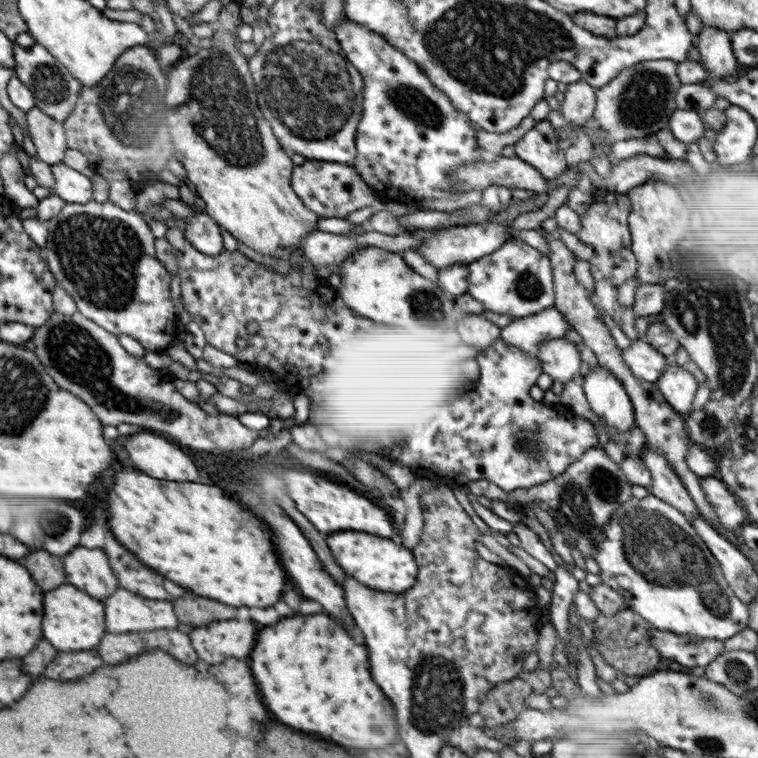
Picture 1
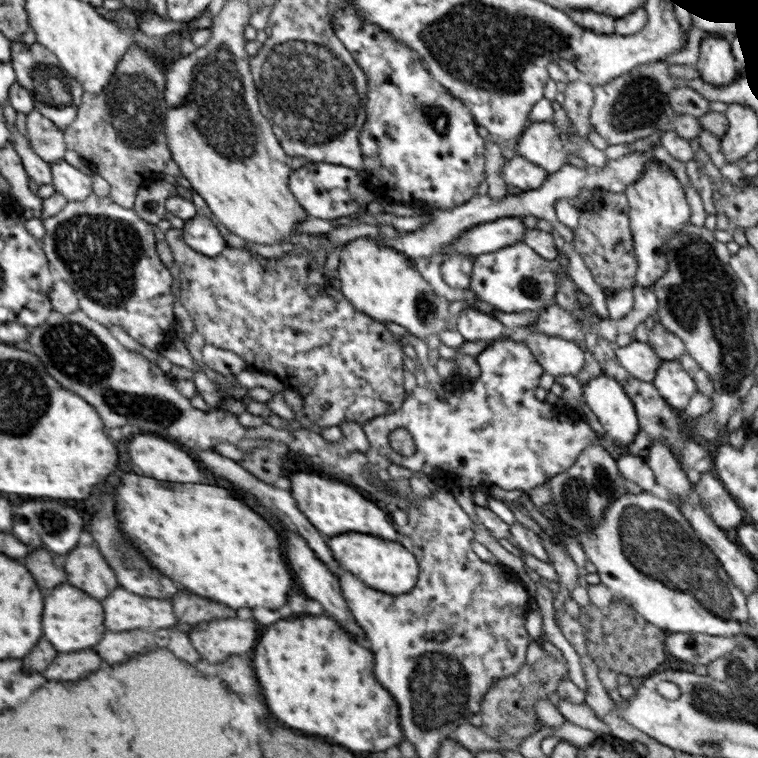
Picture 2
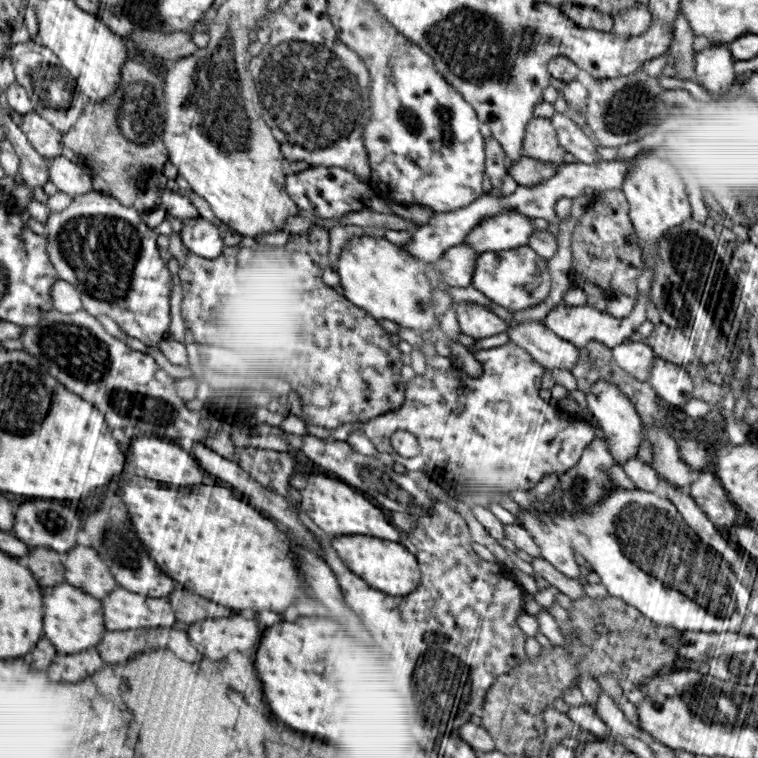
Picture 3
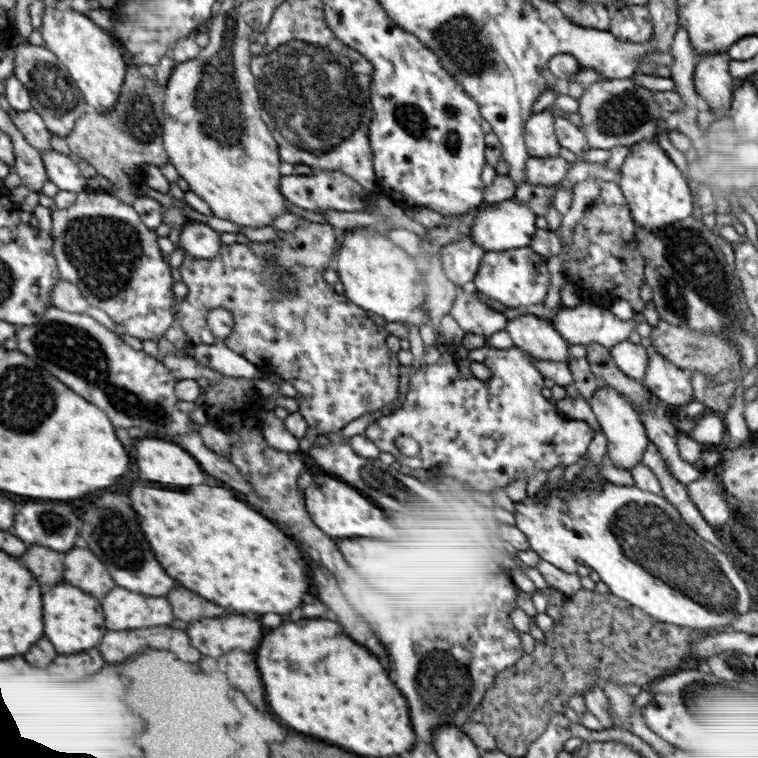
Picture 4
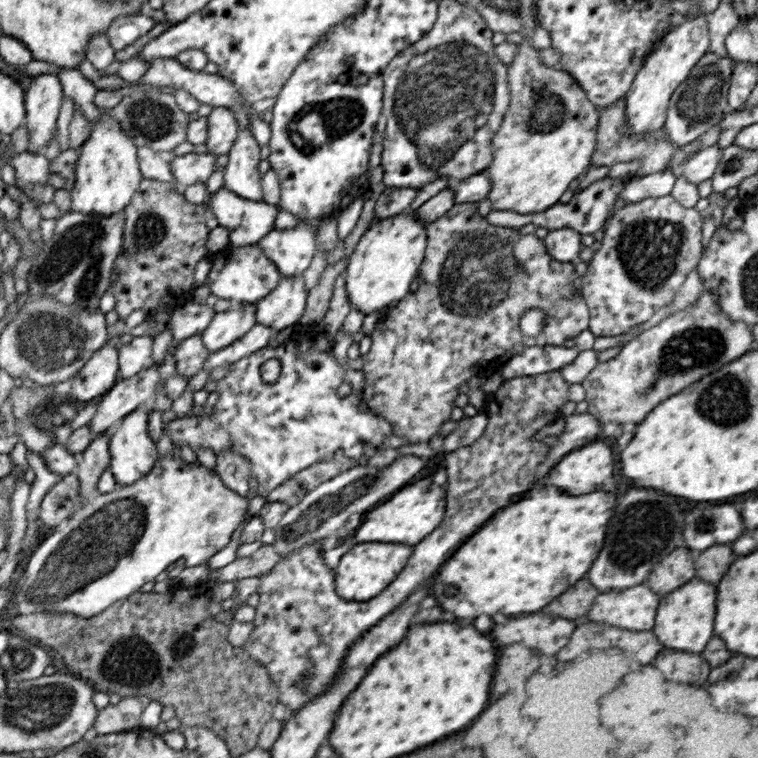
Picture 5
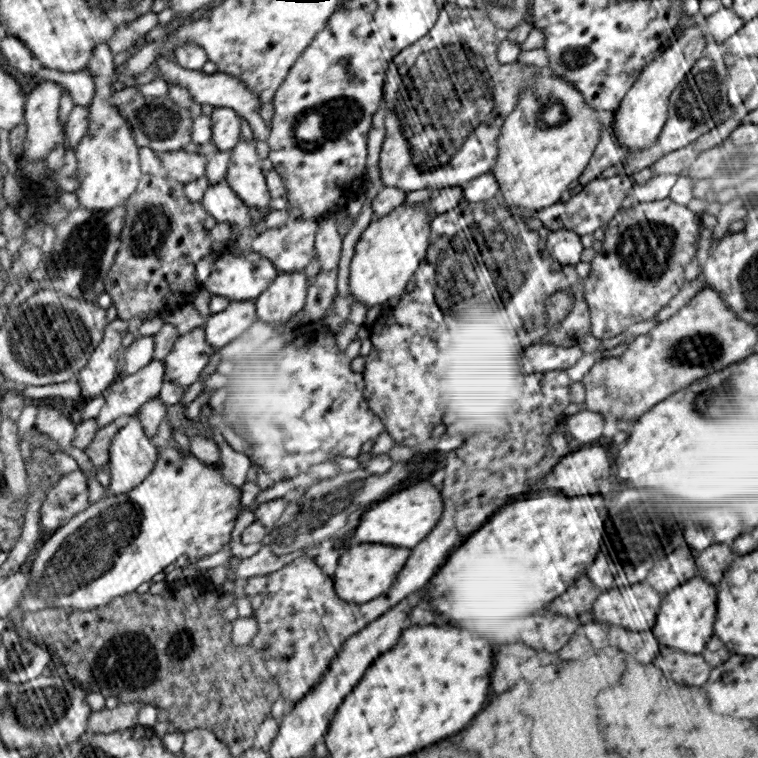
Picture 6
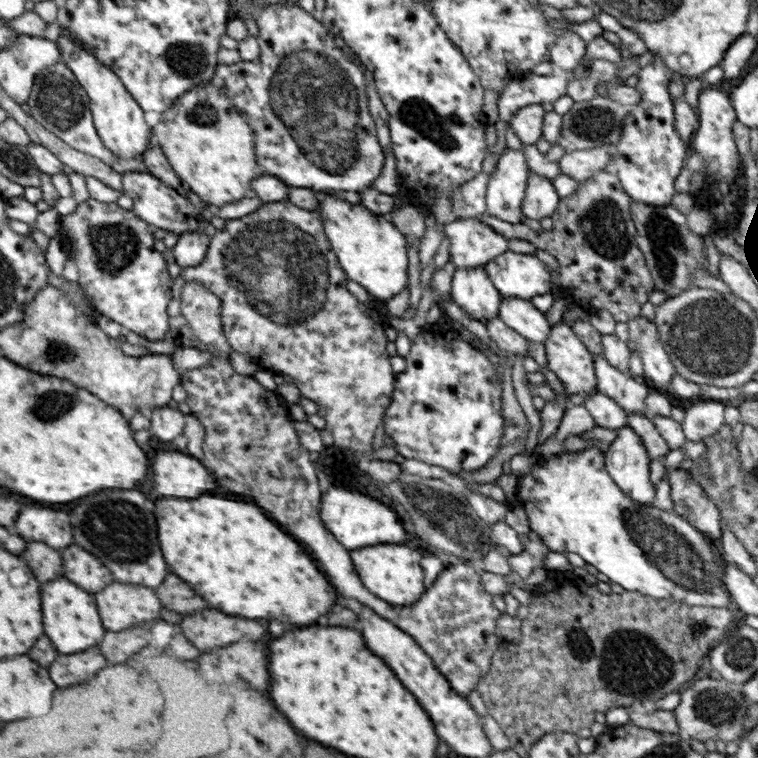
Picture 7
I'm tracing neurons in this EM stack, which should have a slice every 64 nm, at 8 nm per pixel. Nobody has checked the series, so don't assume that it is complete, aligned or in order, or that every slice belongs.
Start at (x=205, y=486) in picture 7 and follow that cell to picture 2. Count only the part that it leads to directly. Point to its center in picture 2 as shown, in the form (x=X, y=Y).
(x=156, y=457)

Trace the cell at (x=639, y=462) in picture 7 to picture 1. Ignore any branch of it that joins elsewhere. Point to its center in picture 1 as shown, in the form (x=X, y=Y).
(x=607, y=398)

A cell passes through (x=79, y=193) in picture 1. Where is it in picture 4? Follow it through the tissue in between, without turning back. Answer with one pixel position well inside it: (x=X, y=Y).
(x=63, y=172)

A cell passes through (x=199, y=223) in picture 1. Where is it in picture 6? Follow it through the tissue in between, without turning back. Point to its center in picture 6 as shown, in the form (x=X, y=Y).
(x=564, y=246)

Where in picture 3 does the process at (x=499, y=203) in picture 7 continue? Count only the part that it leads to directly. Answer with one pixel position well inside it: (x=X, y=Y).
(x=492, y=42)

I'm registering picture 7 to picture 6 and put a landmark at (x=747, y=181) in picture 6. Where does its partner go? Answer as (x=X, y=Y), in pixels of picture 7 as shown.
(x=10, y=181)

